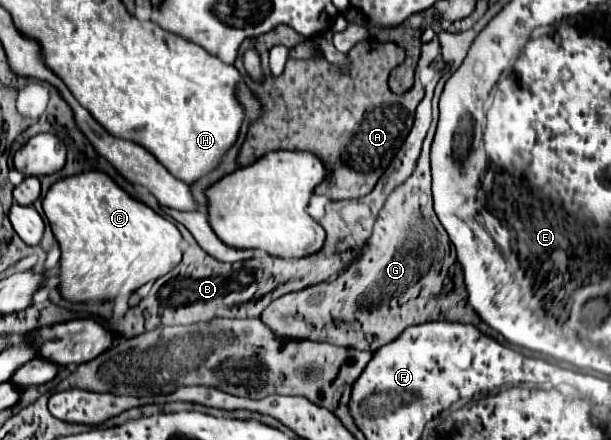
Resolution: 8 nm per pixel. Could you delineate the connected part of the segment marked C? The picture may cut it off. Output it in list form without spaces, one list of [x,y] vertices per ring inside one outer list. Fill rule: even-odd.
[[[85,171],[57,181],[43,199],[43,211],[61,249],[59,291],[71,303],[131,295],[181,261],[181,233],[177,227],[129,197],[105,173]]]

